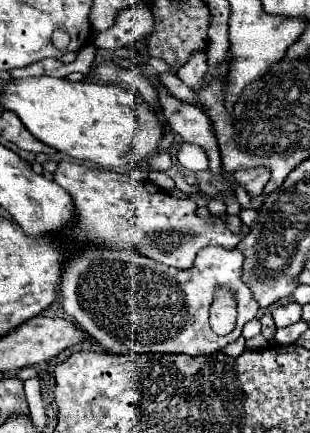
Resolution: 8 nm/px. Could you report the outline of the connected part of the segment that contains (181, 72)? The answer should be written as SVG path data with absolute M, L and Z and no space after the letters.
M206 49L202 51L196 51L190 55L188 63L184 63L180 69L178 69L178 77L188 85L188 87L198 87L206 75L206 69L208 69L208 55L206 55Z

